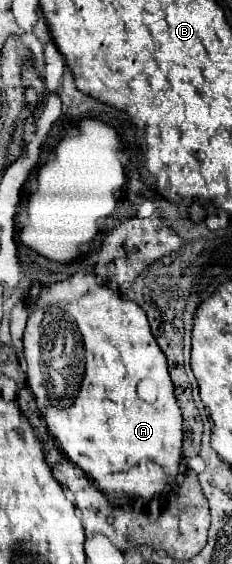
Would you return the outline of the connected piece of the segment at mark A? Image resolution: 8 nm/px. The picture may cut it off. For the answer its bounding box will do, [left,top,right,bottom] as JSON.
[23,272,183,506]

